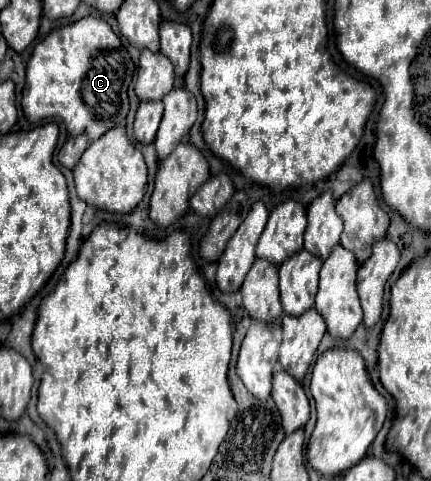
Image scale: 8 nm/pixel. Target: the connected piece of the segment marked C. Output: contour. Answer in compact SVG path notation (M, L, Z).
M83 17L75 23L51 31L35 45L27 63L21 107L31 123L41 119L61 119L71 137L87 135L89 141L99 139L109 129L125 123L129 113L127 87L135 65L121 45L121 39L99 17Z

